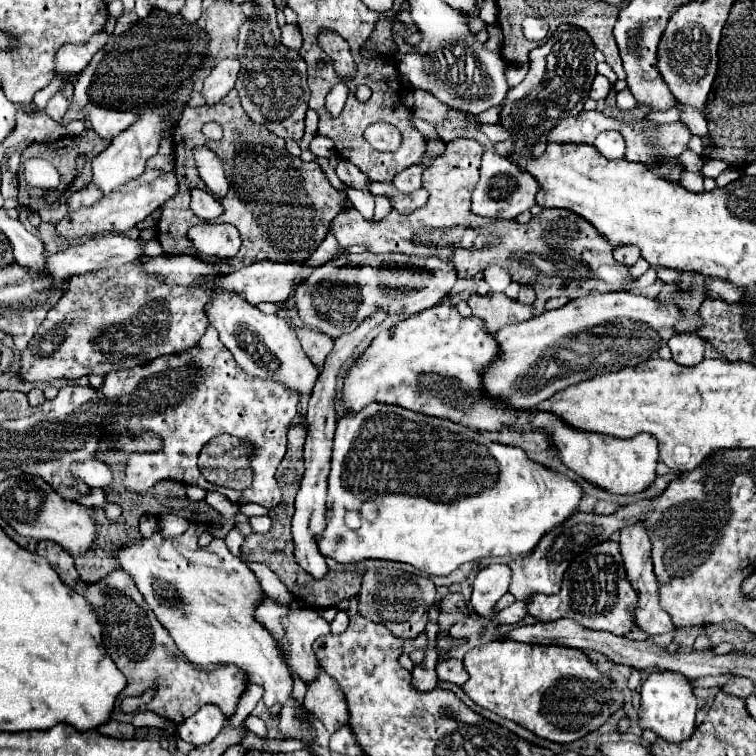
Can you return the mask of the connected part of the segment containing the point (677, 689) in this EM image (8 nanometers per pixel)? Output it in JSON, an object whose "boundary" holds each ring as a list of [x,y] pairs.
{"boundary":[[[655,671],[641,687],[641,707],[639,707],[639,727],[651,729],[657,737],[669,743],[687,741],[695,731],[695,695],[689,681],[681,673]]]}

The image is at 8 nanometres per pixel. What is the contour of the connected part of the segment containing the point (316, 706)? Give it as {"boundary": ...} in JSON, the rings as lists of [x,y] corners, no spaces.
{"boundary":[[[319,673],[319,677],[307,687],[305,709],[315,715],[329,733],[335,733],[339,727],[347,725],[347,703],[339,689],[339,685],[327,677],[327,673]]]}

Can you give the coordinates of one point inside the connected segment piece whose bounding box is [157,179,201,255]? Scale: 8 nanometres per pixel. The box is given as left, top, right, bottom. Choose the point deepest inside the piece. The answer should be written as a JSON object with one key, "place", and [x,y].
{"place":[177,218]}

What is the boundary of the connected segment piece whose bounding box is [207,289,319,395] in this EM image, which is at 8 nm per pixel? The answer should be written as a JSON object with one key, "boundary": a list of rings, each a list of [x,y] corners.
{"boundary":[[[215,289],[211,293],[211,299],[207,303],[207,319],[219,331],[219,339],[233,353],[235,361],[245,369],[245,373],[261,379],[283,381],[299,395],[311,393],[319,371],[303,353],[293,327],[285,319],[277,315],[265,315],[237,293],[223,289]]]}

